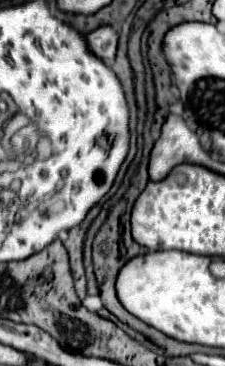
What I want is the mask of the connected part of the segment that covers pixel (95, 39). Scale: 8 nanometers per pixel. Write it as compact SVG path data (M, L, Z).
M98 27L96 31L86 35L88 49L98 57L104 59L104 63L112 63L116 55L116 43L118 43L118 33L112 27Z

